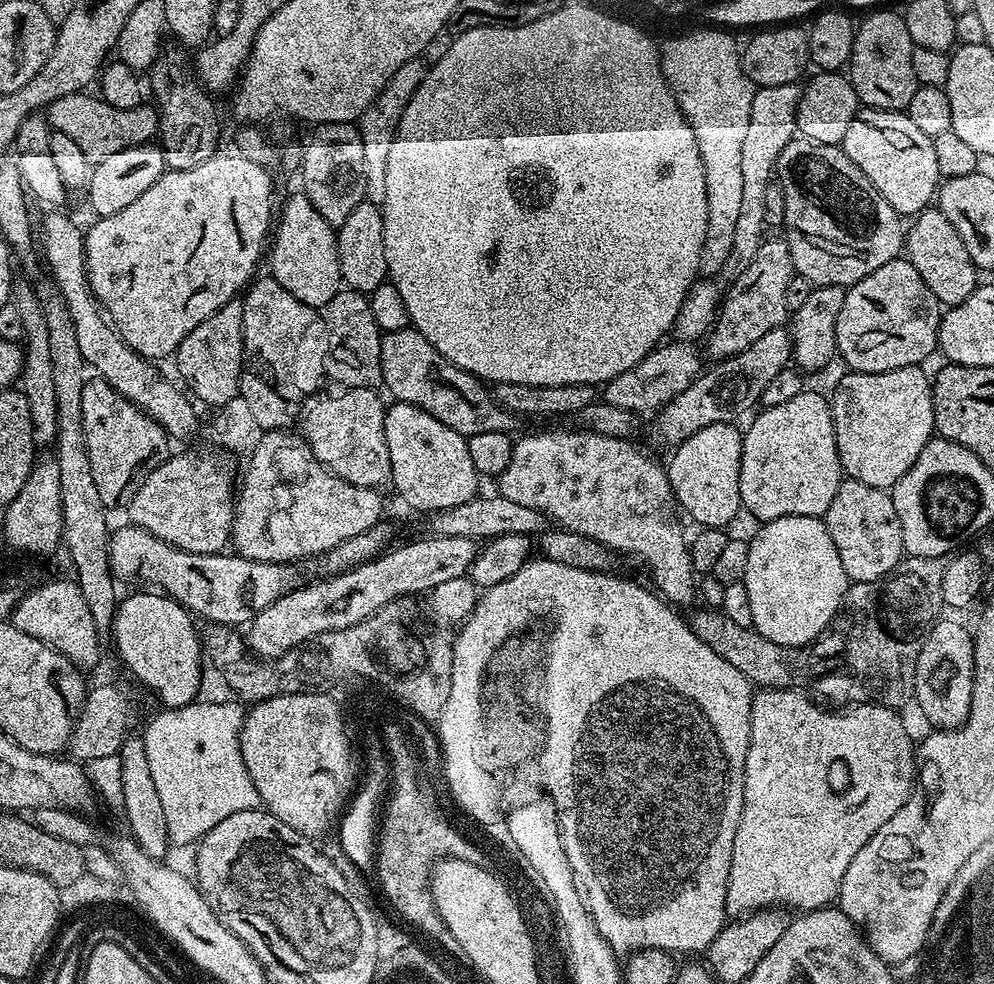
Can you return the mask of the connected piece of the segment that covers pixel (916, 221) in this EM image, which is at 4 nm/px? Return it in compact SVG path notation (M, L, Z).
M929 206L917 216L911 217L906 228L906 258L922 274L922 282L930 286L930 294L941 306L955 306L966 302L978 286L978 269L966 250L966 242L958 238L958 230L950 226L950 218L940 212L939 207Z

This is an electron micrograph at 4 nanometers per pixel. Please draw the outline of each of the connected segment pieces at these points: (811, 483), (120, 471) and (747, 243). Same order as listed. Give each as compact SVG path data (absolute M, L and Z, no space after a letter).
M806 390L782 406L761 407L751 420L752 425L742 432L740 503L743 511L749 512L756 522L787 516L823 517L830 502L834 502L842 479L829 397Z
M97 379L95 383L96 385L92 384L82 390L82 426L85 427L86 452L89 454L90 467L94 474L94 483L98 486L99 497L104 505L112 506L124 491L125 493L129 491L128 483L132 479L133 481L137 479L136 471L143 464L148 464L147 467L153 469L168 459L170 437L162 425L147 416L137 404L131 404L125 396L115 392L105 380Z
M796 84L759 88L751 102L749 128L742 142L742 197L741 209L734 228L732 256L740 264L748 263L758 252L766 236L765 222L766 190L772 186L772 179L779 154L796 136L796 110L801 89Z

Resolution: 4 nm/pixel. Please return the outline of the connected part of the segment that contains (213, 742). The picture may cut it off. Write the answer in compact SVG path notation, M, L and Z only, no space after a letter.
M235 699L208 704L193 702L181 708L160 710L149 722L148 729L142 732L154 788L158 790L159 801L166 814L166 830L169 831L173 845L195 845L211 828L218 826L222 818L230 818L230 814L250 810L261 803L240 749L240 732L243 730L245 715L245 705Z

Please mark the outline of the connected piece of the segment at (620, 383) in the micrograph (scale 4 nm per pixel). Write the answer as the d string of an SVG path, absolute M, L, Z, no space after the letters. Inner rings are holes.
M692 342L661 343L638 366L626 370L626 374L618 374L618 378L609 380L602 388L603 403L618 406L618 410L626 410L643 414L655 414L665 408L682 390L686 390L702 371L700 356L696 353L697 345Z

